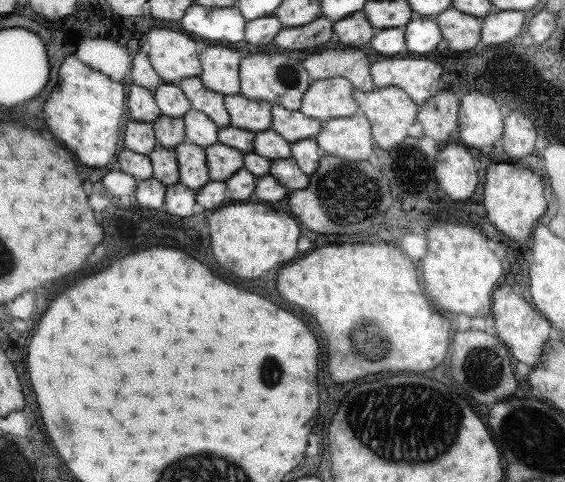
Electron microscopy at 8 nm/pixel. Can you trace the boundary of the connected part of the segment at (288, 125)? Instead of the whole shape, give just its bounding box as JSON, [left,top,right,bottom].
[271,105,323,143]

